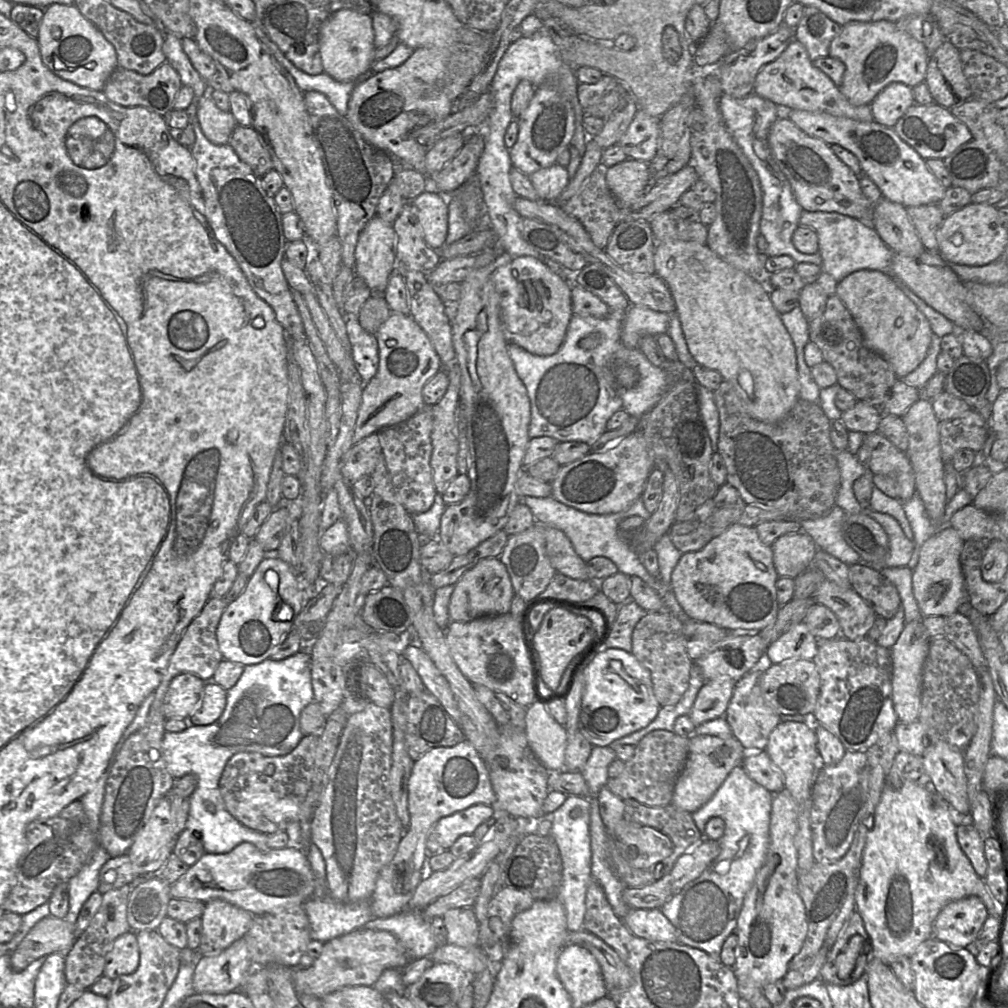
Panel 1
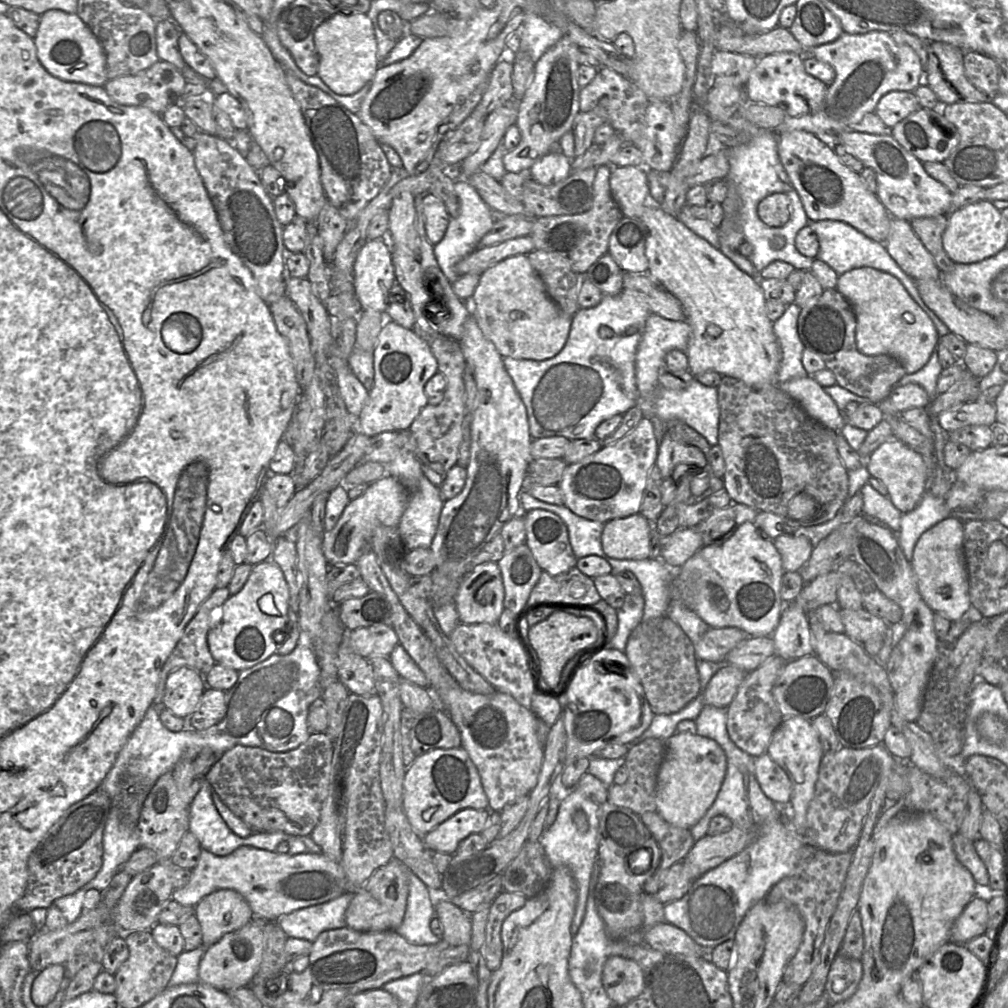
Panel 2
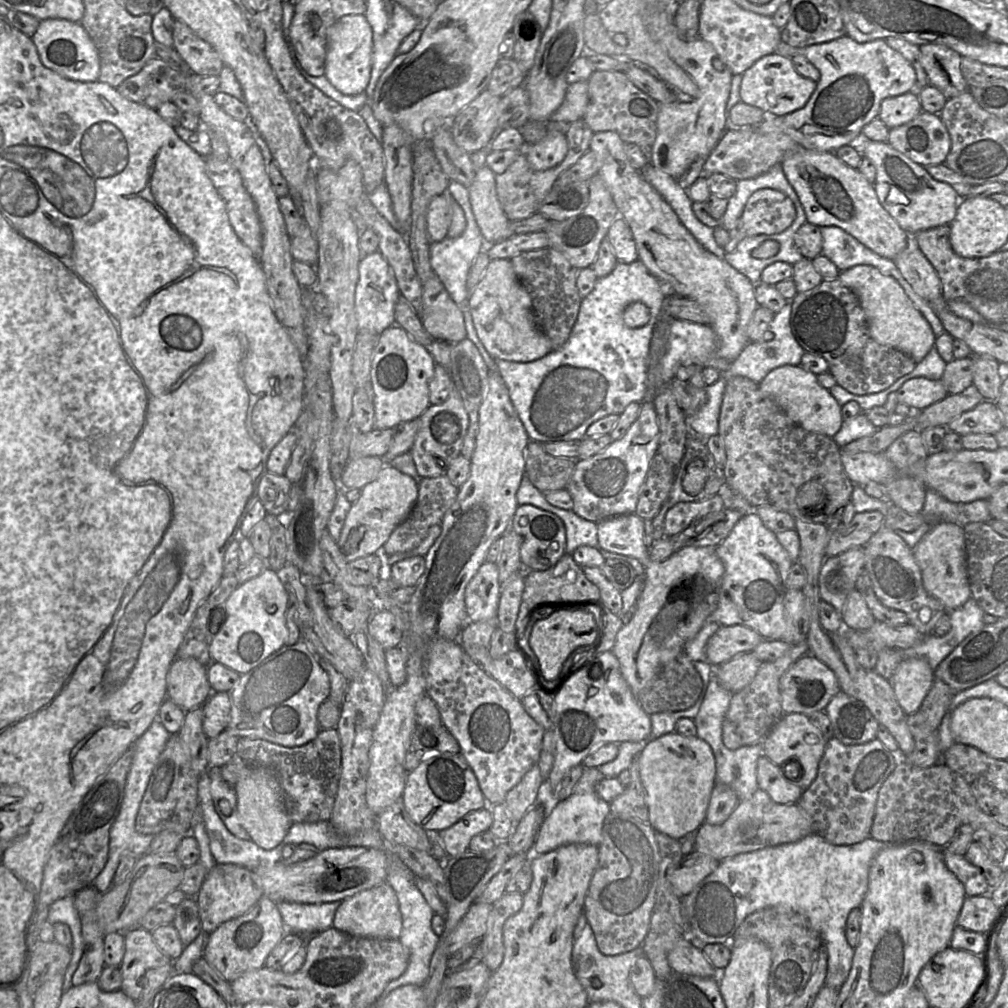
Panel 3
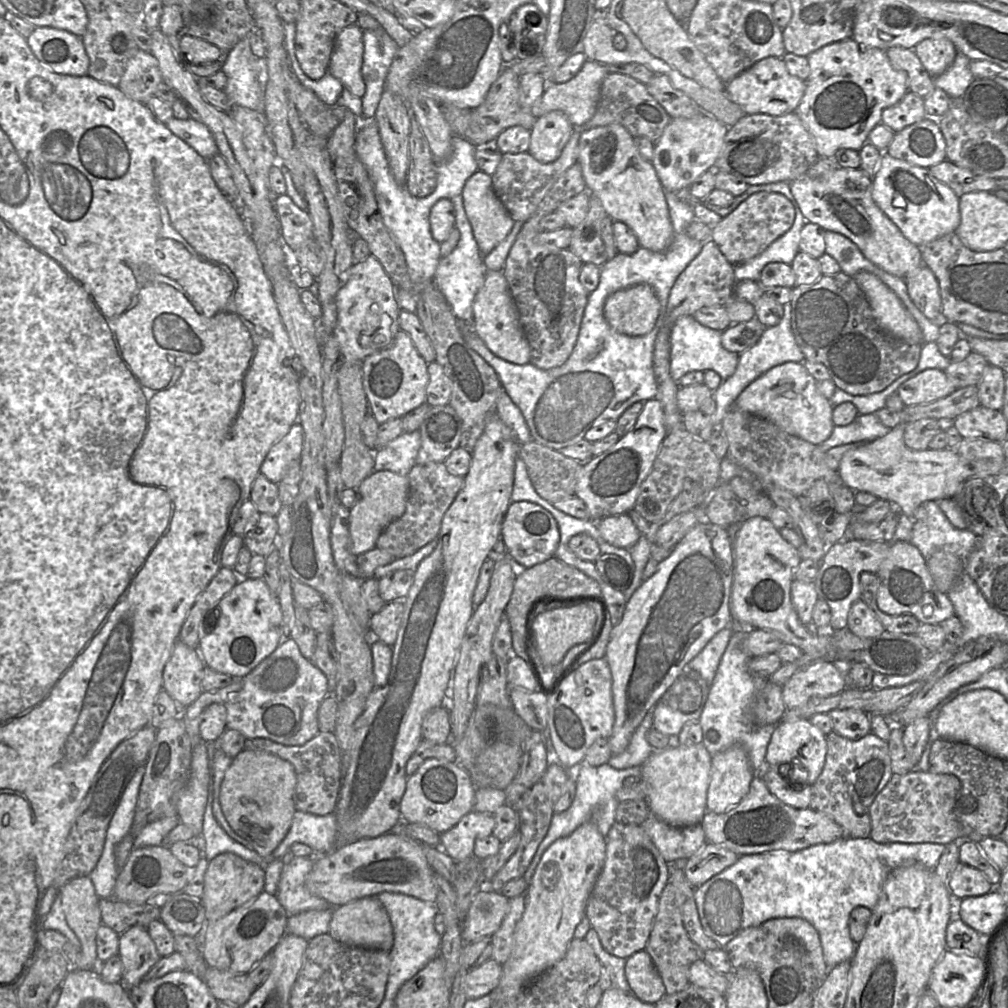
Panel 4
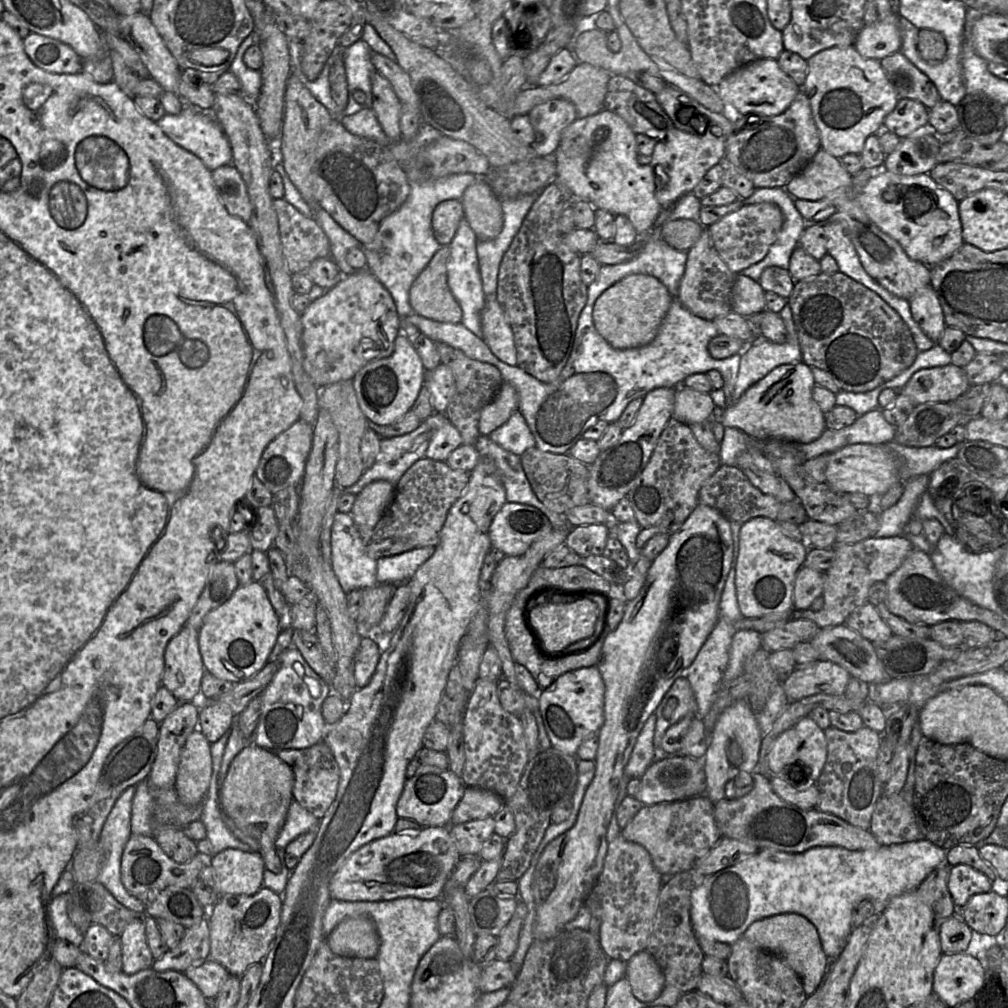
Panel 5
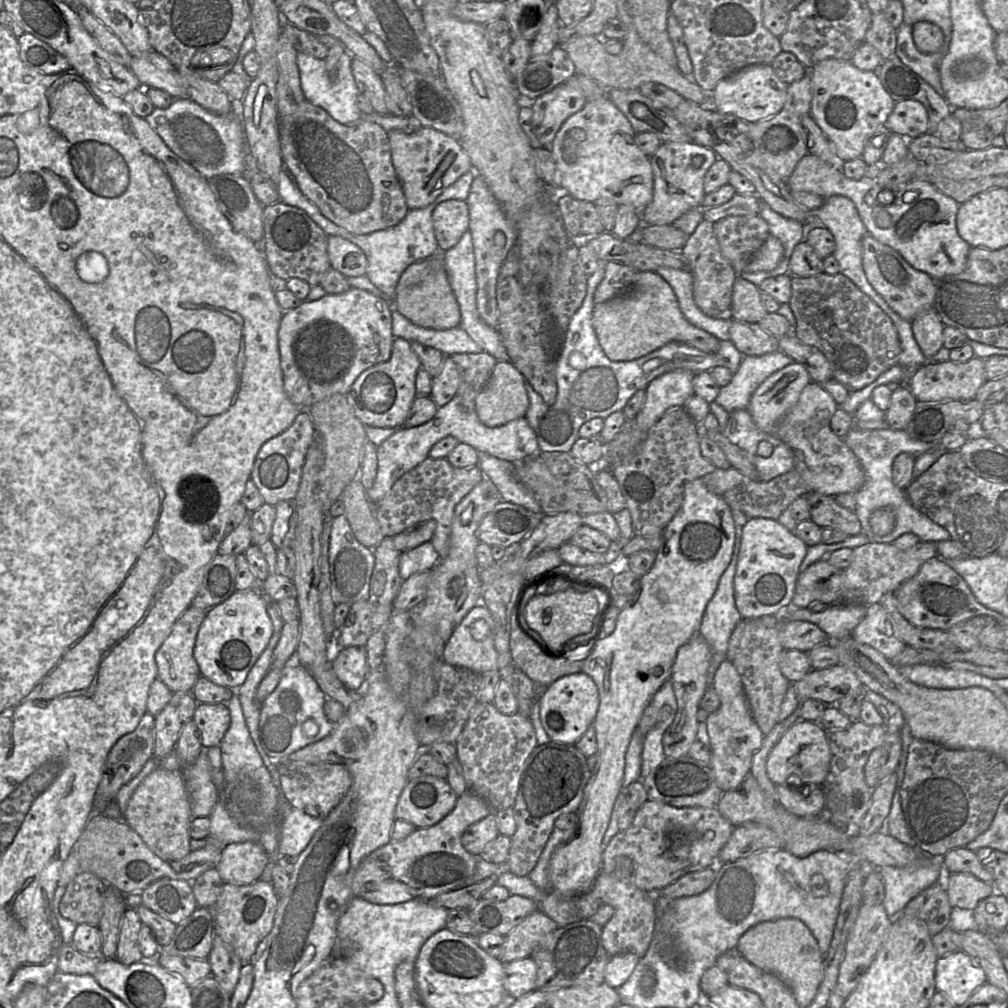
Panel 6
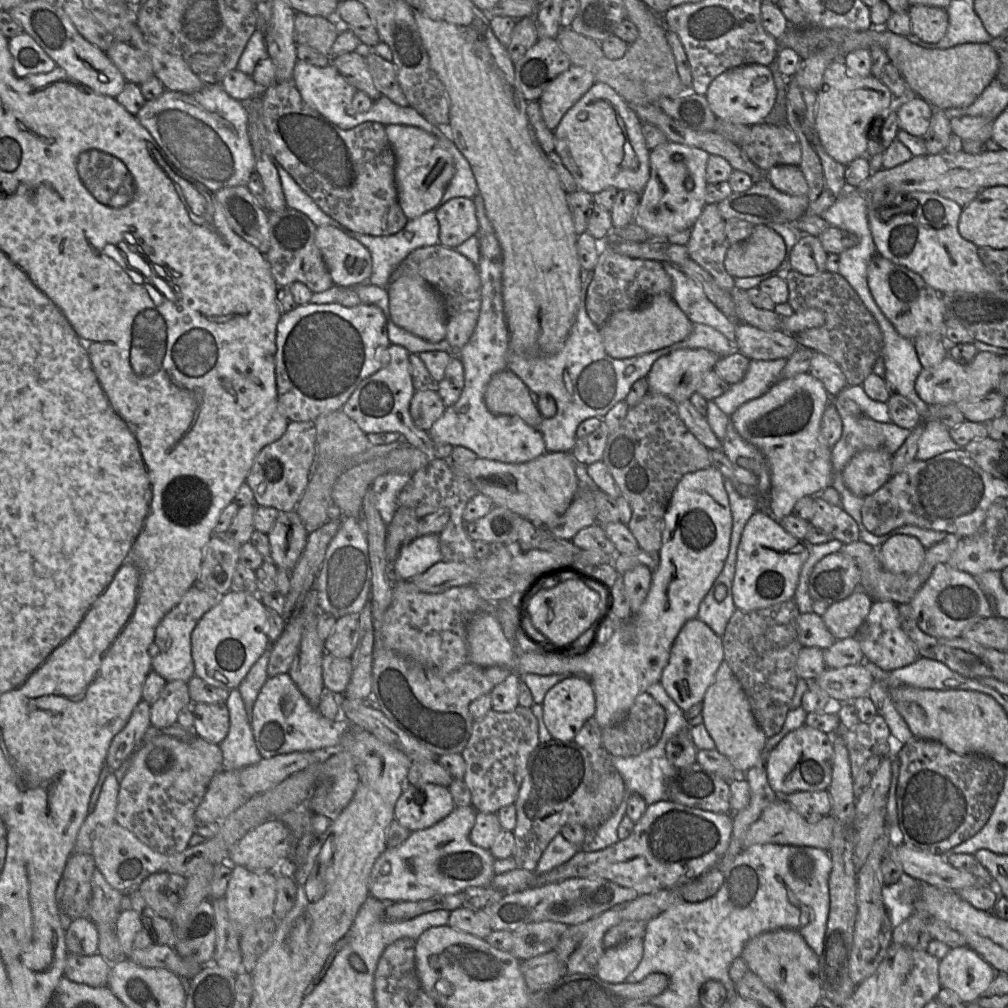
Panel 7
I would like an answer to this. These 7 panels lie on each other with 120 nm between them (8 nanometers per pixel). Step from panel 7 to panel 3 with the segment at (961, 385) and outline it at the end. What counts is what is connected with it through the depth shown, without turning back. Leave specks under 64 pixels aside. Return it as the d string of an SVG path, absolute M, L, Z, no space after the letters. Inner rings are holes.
M916 377L905 382L896 392L898 403L921 411L944 399L949 393L943 382Z

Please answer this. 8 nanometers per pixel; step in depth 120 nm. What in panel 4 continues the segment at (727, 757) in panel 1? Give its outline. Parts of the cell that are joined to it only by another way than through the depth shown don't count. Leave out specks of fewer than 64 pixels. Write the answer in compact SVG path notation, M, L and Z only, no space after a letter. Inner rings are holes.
M672 742L665 749L654 750L641 765L640 778L646 785L646 800L650 812L673 827L701 823L707 812L711 758L703 743L686 746Z

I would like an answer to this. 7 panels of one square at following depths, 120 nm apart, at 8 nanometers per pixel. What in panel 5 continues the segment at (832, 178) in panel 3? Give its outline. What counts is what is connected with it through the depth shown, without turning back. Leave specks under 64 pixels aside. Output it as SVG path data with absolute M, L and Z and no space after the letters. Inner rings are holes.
M863 168L852 177L851 186L841 187L820 200L794 199L794 203L807 225L840 223L852 241L865 271L890 293L909 301L919 289L930 285L930 267L909 258L901 245L881 231L865 214L858 202L862 188L880 170Z

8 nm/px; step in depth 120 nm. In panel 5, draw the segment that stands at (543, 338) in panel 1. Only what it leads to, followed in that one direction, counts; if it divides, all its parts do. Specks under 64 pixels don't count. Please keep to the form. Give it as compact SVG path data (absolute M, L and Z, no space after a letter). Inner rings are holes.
M495 295L486 297L481 315L482 339L492 353L502 362L517 365L514 336L504 311Z

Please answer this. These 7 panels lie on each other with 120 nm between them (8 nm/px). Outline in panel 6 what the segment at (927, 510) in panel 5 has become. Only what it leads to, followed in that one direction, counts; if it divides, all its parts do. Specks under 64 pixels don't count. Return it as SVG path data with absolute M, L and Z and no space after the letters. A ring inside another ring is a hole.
M853 425L843 440L854 452L864 471L864 483L862 487L854 493L856 499L854 513L861 523L861 533L855 536L848 536L847 539L839 543L820 543L809 546L806 556L800 565L800 572L804 571L812 563L825 558L829 553L840 548L854 549L869 542L892 543L905 533L913 533L918 536L920 541L924 542L940 542L951 539L947 530L914 508L905 490L896 487L892 480L893 461L899 454L908 453L915 458L912 470L912 479L915 479L930 468L933 463L948 450L942 449L939 442L923 442L910 437L905 430L894 430L890 427L879 430L861 430ZM882 507L890 508L893 511L895 515L895 526L889 534L877 536L871 530L869 517L874 510Z

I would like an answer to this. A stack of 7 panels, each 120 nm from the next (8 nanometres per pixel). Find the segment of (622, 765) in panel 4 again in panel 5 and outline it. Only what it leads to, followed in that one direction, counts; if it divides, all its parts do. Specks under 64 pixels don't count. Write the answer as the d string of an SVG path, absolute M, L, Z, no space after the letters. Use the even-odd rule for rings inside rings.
M652 713L641 729L624 772L629 779L641 778L648 766L658 757L653 744L656 716Z

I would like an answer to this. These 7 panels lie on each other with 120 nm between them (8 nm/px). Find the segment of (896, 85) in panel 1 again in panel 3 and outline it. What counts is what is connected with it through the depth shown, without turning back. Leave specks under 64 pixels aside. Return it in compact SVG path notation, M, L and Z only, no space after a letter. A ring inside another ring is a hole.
M909 91L896 97L889 97L882 101L878 119L888 129L904 125L922 112L922 107L916 91Z

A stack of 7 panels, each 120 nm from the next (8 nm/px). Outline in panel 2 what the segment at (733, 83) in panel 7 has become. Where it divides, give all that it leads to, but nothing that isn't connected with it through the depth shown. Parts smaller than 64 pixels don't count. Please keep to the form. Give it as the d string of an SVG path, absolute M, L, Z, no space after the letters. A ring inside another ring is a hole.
M779 52L758 58L751 70L746 93L749 102L780 106L787 116L797 117L818 111L824 101L827 85L805 71L804 57L792 52Z

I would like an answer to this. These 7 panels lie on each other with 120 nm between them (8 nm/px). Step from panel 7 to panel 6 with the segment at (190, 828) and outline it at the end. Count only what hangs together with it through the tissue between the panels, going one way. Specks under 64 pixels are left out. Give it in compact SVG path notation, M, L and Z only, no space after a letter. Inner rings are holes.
M159 766L155 768L138 785L122 818L139 834L149 849L166 862L182 860L191 851L190 824L193 818L182 771L168 771Z

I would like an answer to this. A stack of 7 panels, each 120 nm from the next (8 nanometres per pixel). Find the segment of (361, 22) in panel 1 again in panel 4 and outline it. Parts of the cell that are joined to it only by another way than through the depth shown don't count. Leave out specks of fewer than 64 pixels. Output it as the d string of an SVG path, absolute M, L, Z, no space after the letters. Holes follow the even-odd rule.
M356 23L342 29L335 38L328 65L328 72L358 98L365 94L365 84L361 75L362 37L363 31Z

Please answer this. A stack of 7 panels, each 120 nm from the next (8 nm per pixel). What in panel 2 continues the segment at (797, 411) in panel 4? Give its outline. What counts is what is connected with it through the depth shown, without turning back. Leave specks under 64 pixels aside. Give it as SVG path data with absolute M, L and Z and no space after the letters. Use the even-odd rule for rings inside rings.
M812 376L794 378L777 386L796 400L812 419L825 427L839 432L846 423L833 399Z

